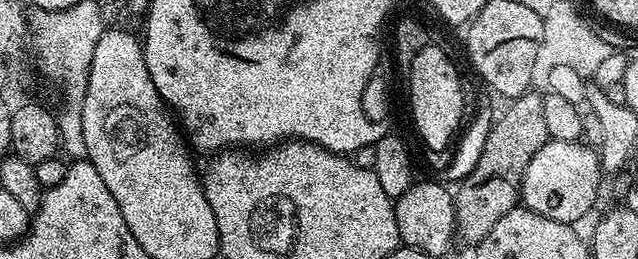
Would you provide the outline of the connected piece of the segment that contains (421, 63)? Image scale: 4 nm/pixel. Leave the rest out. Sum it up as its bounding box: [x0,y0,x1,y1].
[407,42,462,152]

